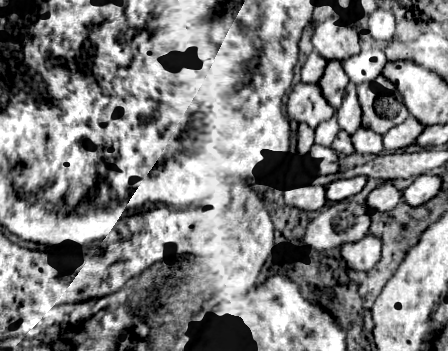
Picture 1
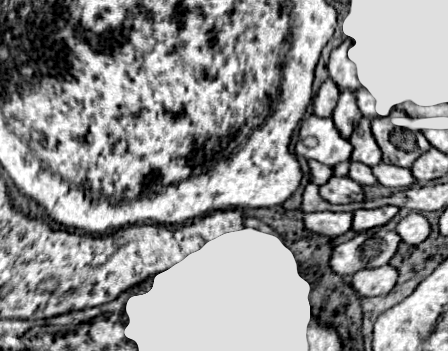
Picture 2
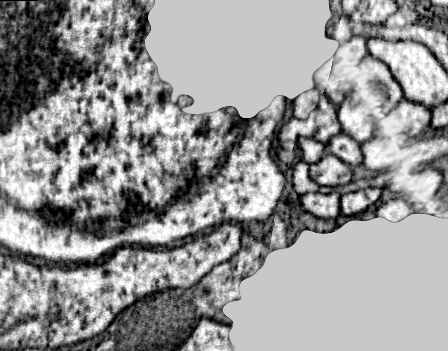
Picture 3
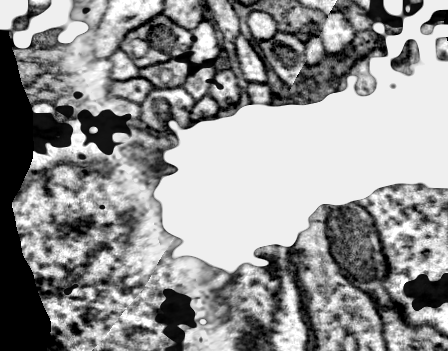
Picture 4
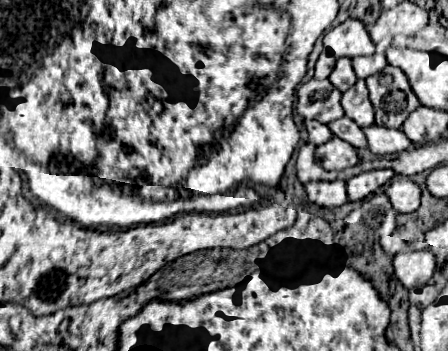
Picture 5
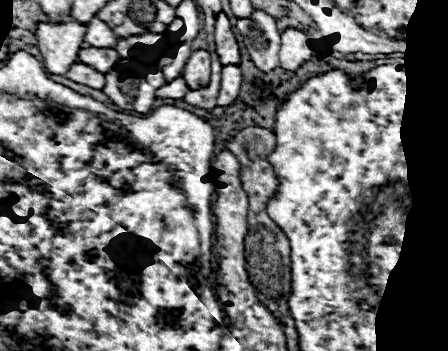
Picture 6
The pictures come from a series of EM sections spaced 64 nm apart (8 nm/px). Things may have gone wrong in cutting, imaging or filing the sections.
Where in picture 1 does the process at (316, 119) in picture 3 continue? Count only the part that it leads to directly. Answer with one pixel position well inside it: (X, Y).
(308, 104)

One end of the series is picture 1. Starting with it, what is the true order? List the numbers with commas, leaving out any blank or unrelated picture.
1, 2, 3, 5, 4, 6

